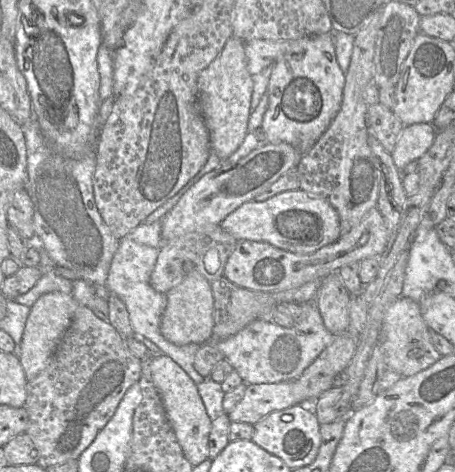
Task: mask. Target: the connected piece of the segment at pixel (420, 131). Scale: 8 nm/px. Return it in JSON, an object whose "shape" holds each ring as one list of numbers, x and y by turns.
{"shape":[[431,123,405,126,391,153,394,165,401,173,406,165,421,158,432,145,437,130]]}

